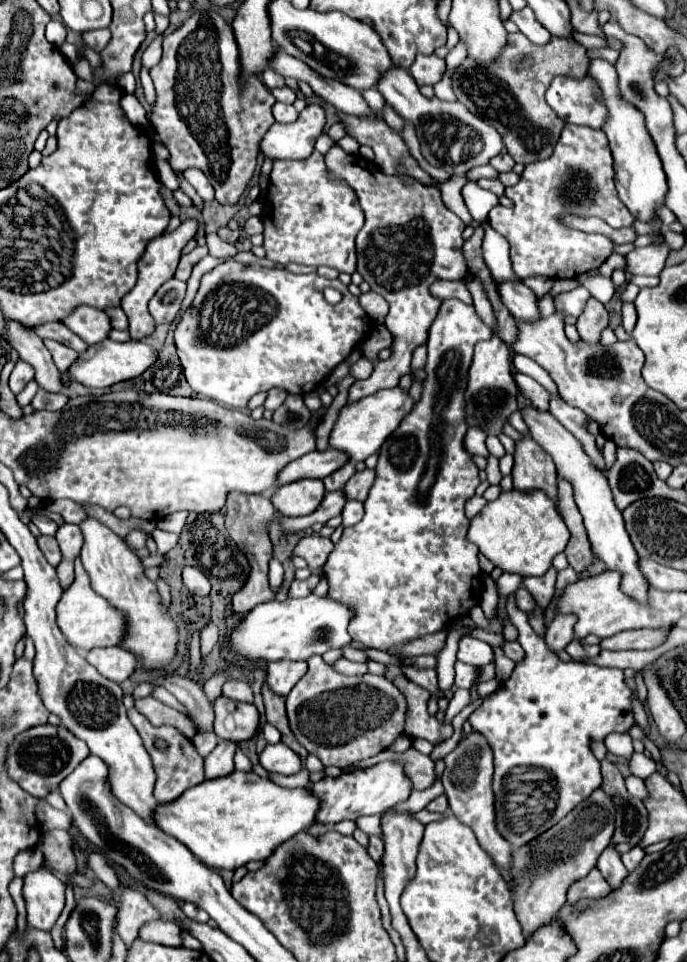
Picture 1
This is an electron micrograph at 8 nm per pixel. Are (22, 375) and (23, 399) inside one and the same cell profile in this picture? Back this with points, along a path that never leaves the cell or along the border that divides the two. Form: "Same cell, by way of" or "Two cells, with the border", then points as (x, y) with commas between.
Two cells, with the border (17, 396), (24, 390), (24, 388), (31, 381), (34, 380)

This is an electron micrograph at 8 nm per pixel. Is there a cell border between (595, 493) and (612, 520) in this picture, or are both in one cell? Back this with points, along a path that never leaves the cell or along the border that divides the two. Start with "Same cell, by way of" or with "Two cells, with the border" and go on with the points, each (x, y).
Same cell, by way of (607, 506)

